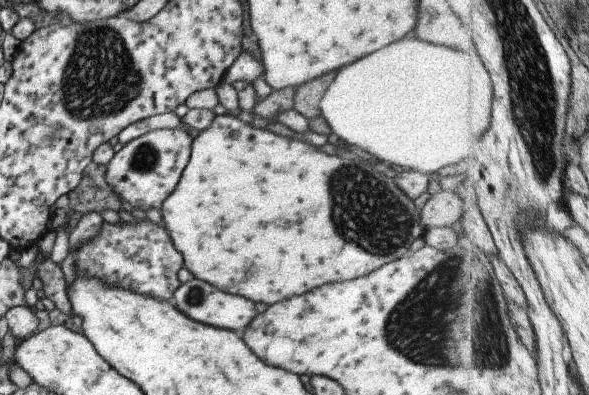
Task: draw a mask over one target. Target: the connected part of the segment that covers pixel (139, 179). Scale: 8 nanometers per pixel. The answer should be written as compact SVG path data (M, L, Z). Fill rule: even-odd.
M181 128L155 129L135 137L123 144L106 164L105 182L113 188L118 199L131 204L132 208L159 210L189 162L191 142L189 132Z

